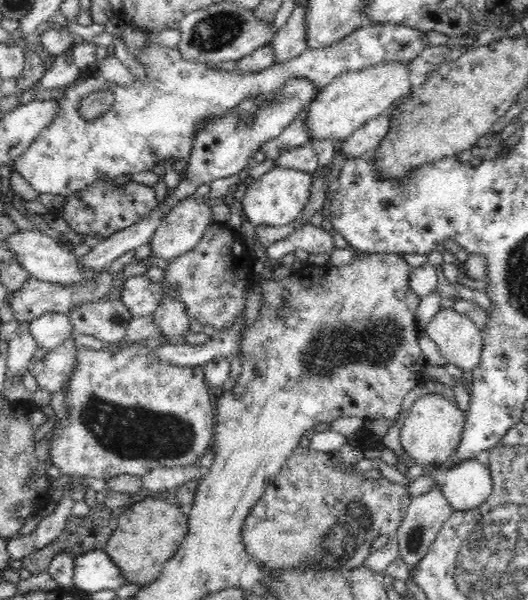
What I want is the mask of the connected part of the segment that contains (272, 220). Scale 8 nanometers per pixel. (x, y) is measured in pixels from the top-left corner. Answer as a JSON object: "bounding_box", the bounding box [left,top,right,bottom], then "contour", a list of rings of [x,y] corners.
{"bounding_box":[239,166,313,227],"contour":[[[274,166],[271,171],[262,175],[246,189],[246,194],[239,201],[245,213],[245,219],[255,227],[258,225],[286,225],[300,217],[311,195],[313,175],[306,171]]]}

